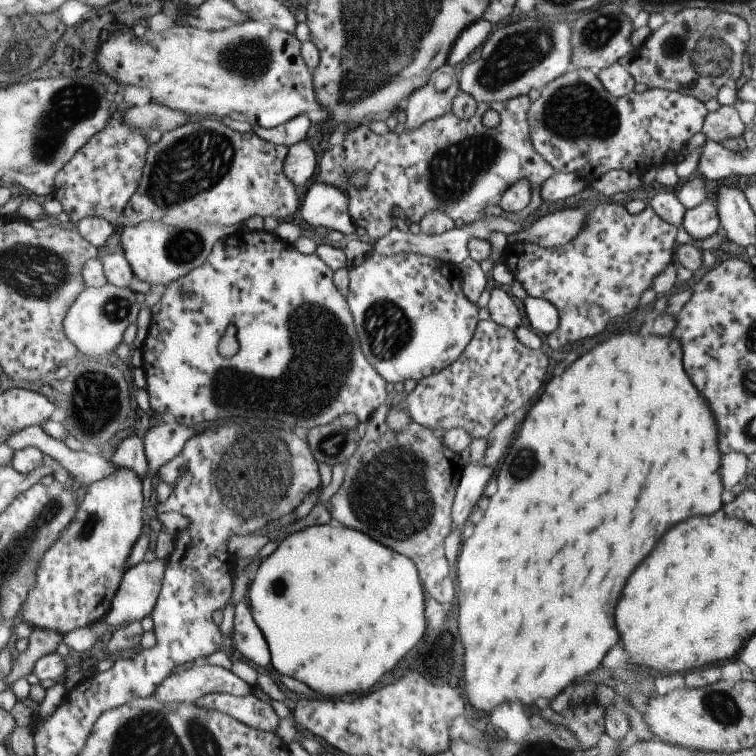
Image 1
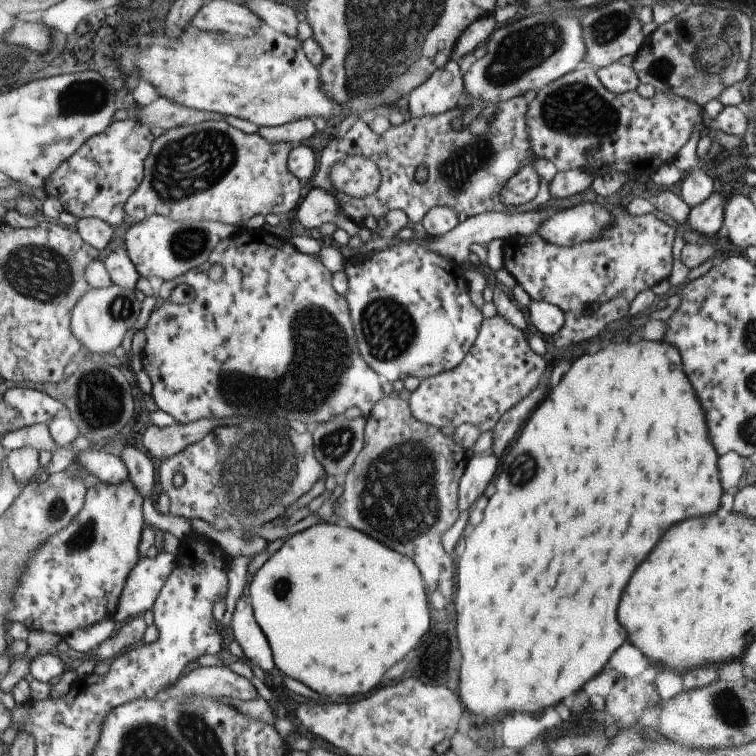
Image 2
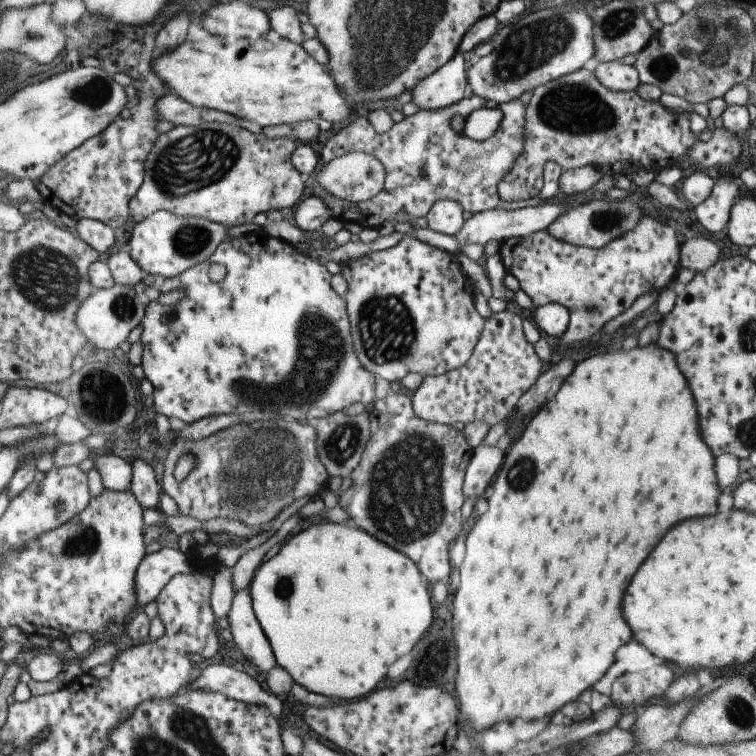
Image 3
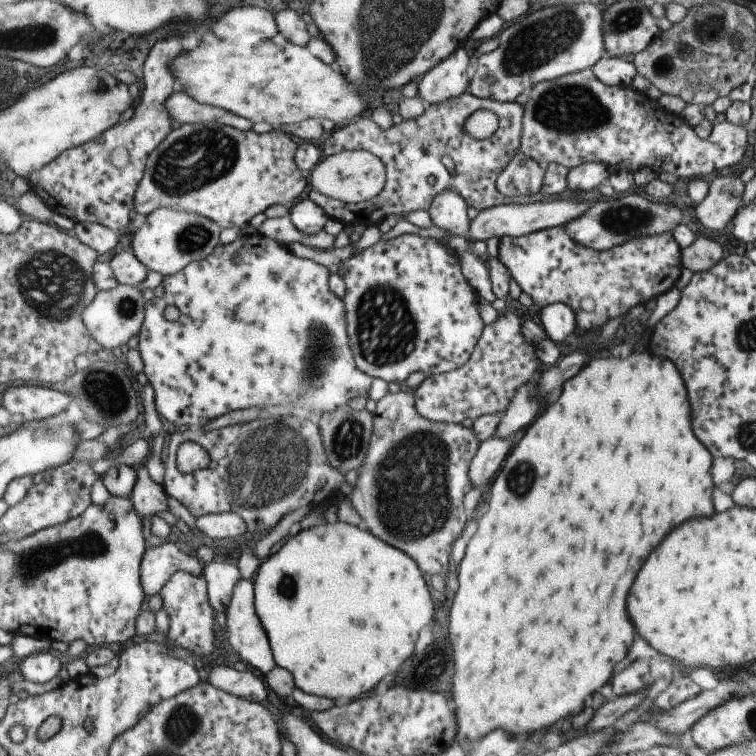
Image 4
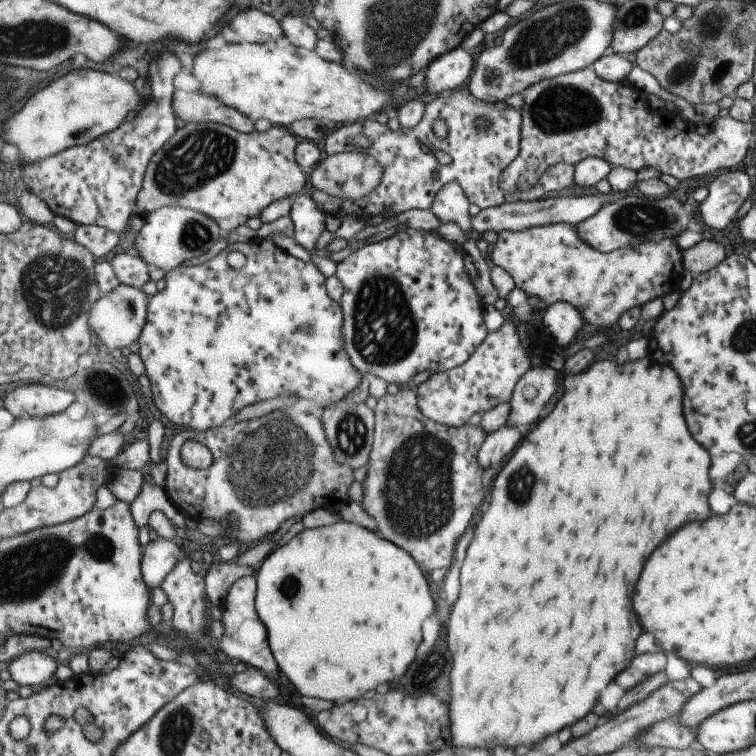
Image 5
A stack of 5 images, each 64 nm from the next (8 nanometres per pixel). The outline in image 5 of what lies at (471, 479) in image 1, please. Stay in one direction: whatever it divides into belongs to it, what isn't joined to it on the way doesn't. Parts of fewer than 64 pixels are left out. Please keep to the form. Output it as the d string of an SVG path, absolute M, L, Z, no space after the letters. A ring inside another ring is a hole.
M502 426L485 435L476 454L476 463L481 471L502 464L519 444L521 434L513 427Z

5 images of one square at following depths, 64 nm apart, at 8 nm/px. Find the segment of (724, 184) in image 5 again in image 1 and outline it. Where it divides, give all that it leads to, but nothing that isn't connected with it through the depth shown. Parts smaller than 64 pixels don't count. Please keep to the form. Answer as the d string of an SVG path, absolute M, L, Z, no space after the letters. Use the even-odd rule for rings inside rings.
M706 198L699 206L687 209L682 217L682 227L693 240L705 240L715 234L718 216L714 200Z

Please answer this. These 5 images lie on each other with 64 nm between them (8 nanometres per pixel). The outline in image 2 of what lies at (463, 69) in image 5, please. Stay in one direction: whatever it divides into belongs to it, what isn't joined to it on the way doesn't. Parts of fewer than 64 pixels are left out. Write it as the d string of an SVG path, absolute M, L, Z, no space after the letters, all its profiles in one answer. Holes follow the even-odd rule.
M449 59L406 96L410 118L438 115L452 109L463 92L462 84L457 63Z

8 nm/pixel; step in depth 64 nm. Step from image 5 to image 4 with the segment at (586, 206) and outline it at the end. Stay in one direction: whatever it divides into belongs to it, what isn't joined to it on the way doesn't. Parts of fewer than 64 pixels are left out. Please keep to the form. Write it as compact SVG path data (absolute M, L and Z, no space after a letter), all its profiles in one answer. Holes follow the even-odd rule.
M547 200L533 204L500 205L478 211L477 215L468 222L468 240L482 240L487 238L520 237L535 231L563 226L569 220L579 216L590 204L585 202L571 202L571 200Z

